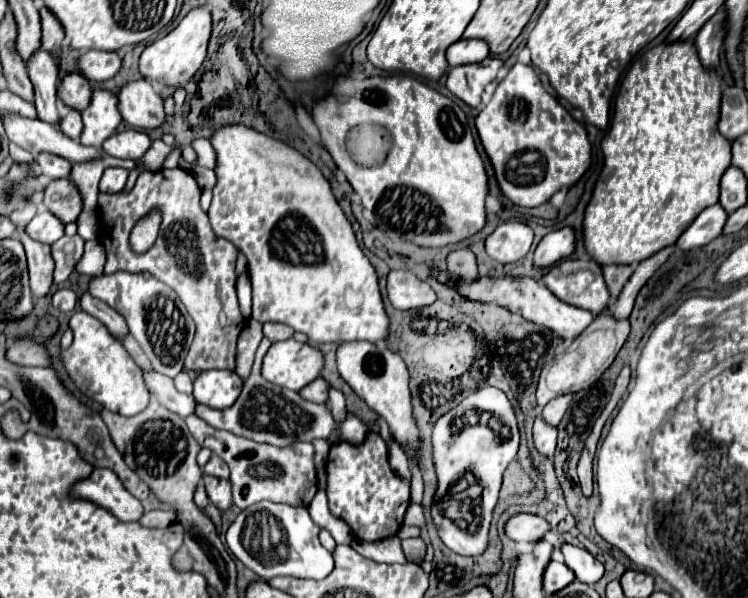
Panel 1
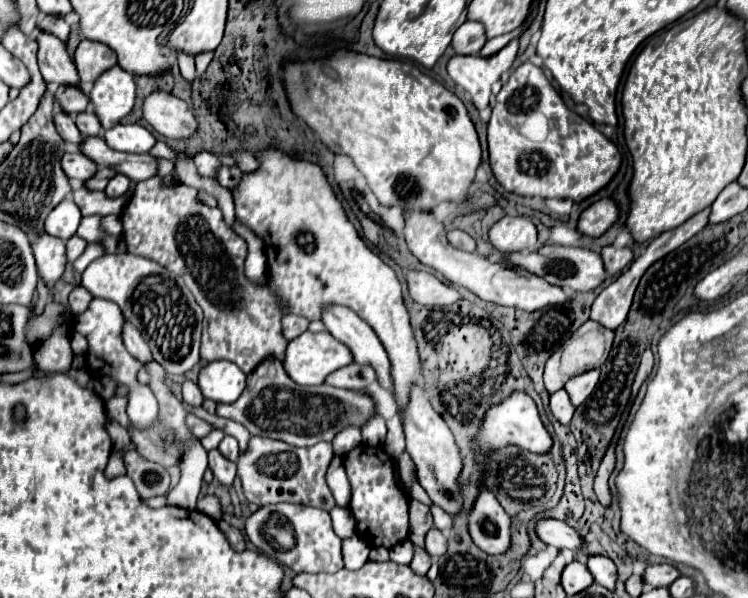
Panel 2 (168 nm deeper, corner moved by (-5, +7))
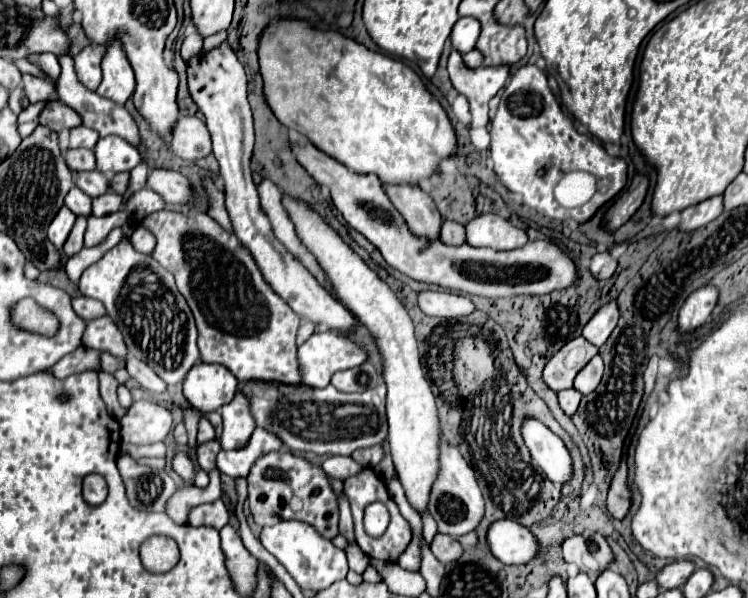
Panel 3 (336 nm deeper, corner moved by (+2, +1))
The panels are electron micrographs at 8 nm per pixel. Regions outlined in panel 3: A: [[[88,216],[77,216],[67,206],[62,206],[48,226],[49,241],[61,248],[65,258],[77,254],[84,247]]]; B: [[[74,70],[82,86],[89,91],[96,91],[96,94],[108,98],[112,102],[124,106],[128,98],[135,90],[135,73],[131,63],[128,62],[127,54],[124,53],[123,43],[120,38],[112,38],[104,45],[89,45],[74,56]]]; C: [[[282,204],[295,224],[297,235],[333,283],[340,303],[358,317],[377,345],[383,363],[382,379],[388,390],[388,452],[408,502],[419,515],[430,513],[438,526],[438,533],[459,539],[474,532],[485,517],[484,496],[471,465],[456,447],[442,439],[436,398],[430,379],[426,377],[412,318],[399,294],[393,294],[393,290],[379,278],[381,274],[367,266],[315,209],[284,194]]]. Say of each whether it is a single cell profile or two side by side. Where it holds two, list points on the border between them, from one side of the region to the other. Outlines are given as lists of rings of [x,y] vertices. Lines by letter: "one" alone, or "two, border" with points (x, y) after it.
A: two, border (77, 216), (70, 232), (61, 247)
B: two, border (104, 45), (104, 52), (100, 60), (101, 80), (96, 91)
C: two, border (443, 440), (439, 444), (438, 474), (427, 498), (428, 512)

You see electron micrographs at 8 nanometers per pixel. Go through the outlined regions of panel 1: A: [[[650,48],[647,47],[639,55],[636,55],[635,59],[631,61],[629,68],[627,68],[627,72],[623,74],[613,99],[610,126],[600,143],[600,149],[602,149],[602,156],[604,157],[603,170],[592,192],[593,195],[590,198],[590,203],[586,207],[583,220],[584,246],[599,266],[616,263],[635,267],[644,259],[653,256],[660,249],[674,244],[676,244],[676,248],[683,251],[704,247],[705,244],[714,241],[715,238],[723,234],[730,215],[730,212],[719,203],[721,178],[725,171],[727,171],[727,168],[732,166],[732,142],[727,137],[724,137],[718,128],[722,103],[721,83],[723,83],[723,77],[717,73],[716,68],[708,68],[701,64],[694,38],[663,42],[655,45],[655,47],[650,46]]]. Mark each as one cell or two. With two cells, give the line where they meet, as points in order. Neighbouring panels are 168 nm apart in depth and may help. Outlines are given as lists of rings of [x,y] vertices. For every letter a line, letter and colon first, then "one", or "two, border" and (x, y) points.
A: two, border (718, 202), (707, 206), (681, 233), (676, 243)

